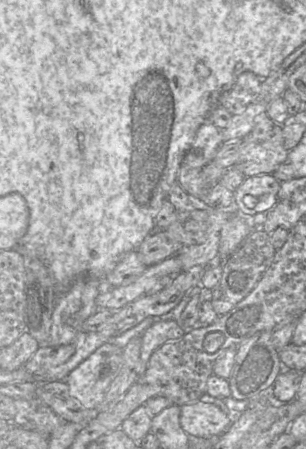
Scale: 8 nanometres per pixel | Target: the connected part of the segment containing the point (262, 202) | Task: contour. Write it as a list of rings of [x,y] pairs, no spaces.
[[[271,174],[246,177],[234,191],[234,208],[240,215],[268,212],[277,203],[280,185]]]

